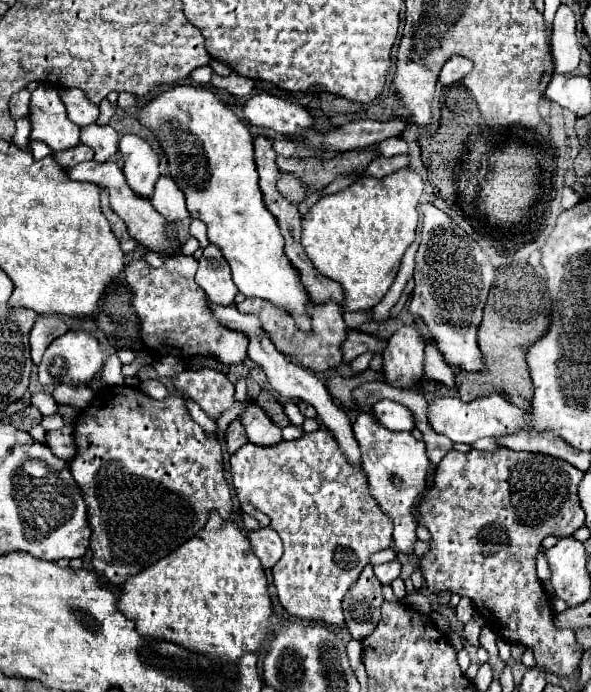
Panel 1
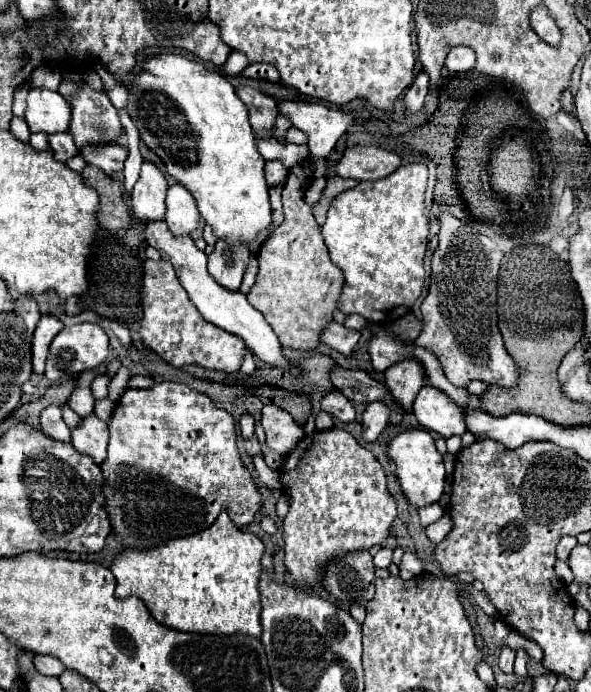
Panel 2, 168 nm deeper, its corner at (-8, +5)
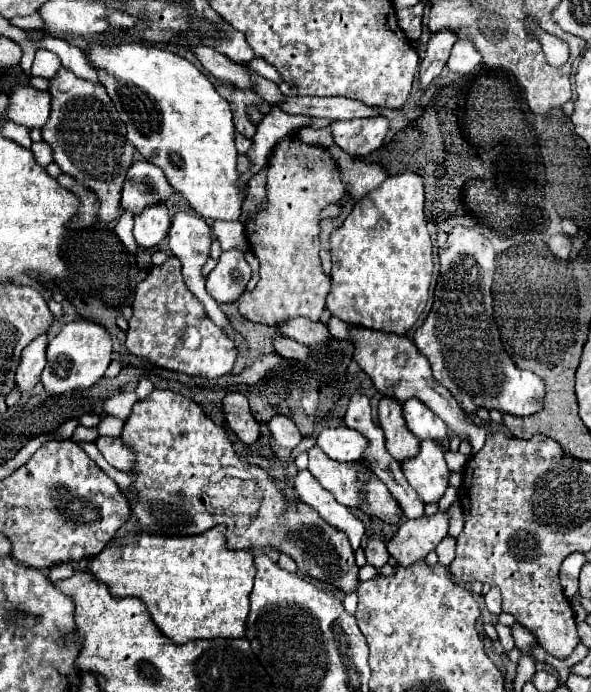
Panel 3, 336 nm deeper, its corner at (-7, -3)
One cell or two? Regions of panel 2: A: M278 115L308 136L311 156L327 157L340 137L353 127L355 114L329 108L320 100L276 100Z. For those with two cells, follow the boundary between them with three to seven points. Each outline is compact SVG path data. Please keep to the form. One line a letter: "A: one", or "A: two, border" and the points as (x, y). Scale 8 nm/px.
A: one

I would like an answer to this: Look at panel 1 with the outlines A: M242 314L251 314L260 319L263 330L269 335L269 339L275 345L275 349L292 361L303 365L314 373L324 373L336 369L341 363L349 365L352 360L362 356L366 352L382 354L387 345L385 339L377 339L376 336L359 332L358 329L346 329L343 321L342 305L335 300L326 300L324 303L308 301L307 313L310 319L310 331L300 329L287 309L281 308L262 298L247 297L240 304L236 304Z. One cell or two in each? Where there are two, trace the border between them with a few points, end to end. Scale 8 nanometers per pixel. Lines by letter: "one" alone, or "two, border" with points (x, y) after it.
A: two, border (346, 329), (340, 344), (342, 362)

